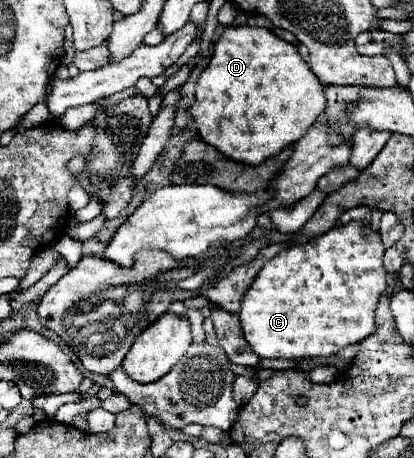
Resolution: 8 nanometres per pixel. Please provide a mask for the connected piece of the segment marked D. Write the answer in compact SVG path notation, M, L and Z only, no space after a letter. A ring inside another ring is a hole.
M227 26L219 36L209 66L201 72L195 86L195 104L191 106L199 136L215 146L223 156L245 164L259 164L275 156L285 146L297 142L325 110L321 82L299 56L297 48L281 40L273 30L257 26Z

